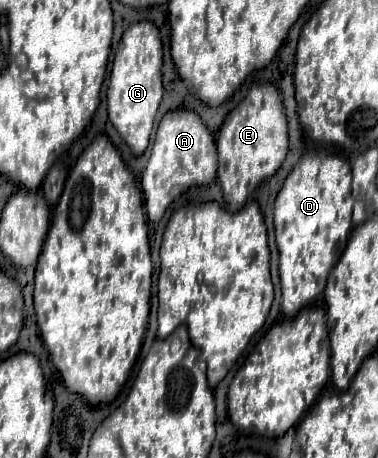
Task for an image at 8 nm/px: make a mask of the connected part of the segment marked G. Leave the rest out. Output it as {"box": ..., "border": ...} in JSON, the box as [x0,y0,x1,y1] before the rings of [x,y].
{"box":[106,22,162,156],"border":[[[150,22],[132,24],[124,32],[122,44],[116,52],[106,96],[108,96],[108,116],[134,156],[142,156],[150,142],[154,118],[162,100],[160,68],[162,68],[162,42],[158,28]]]}

